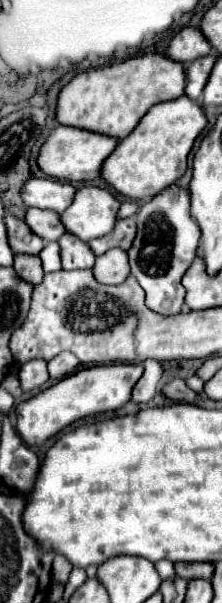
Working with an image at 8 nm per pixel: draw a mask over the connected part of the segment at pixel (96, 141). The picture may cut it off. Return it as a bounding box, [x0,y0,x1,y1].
[37,126,117,182]

